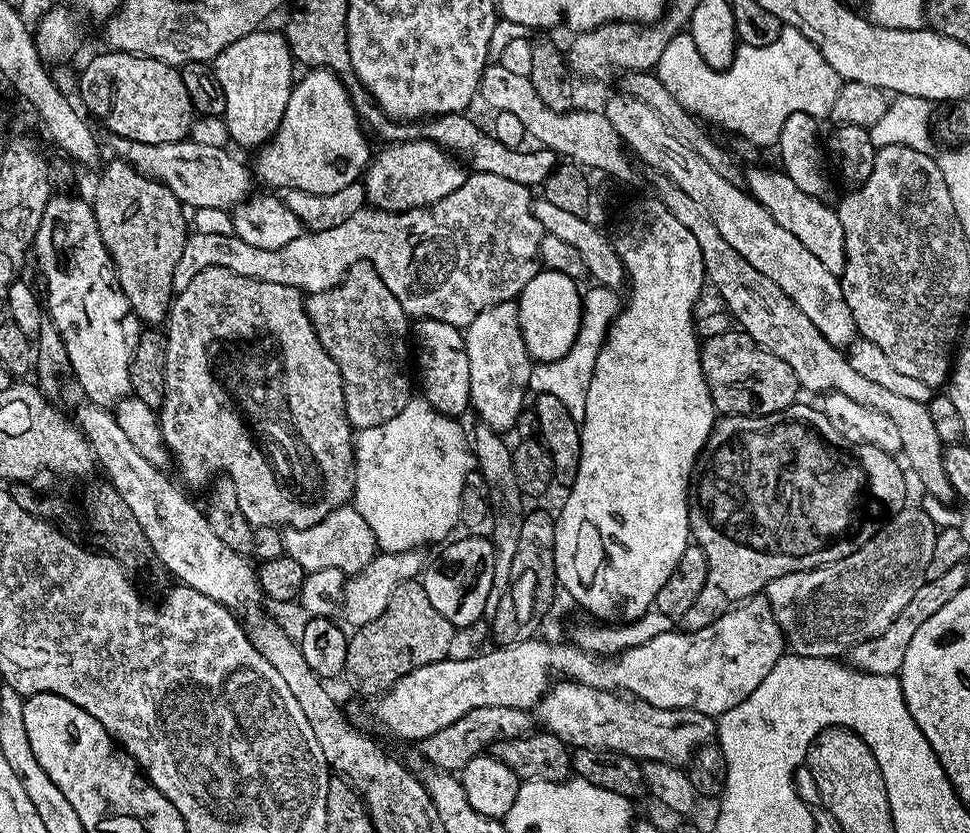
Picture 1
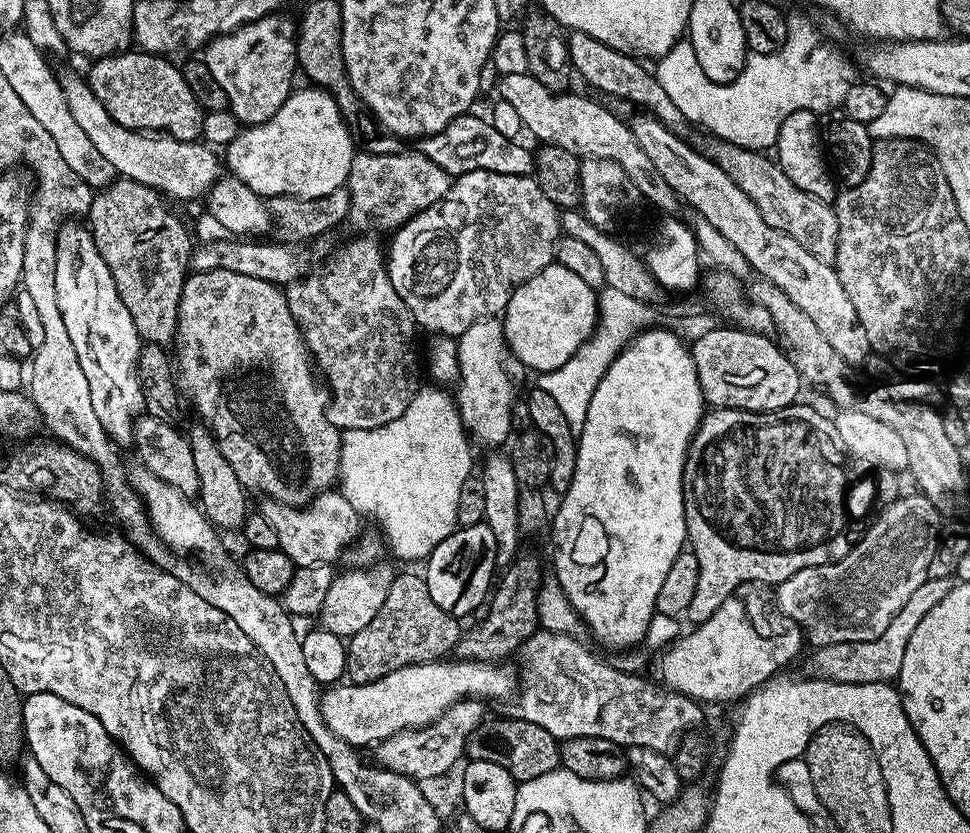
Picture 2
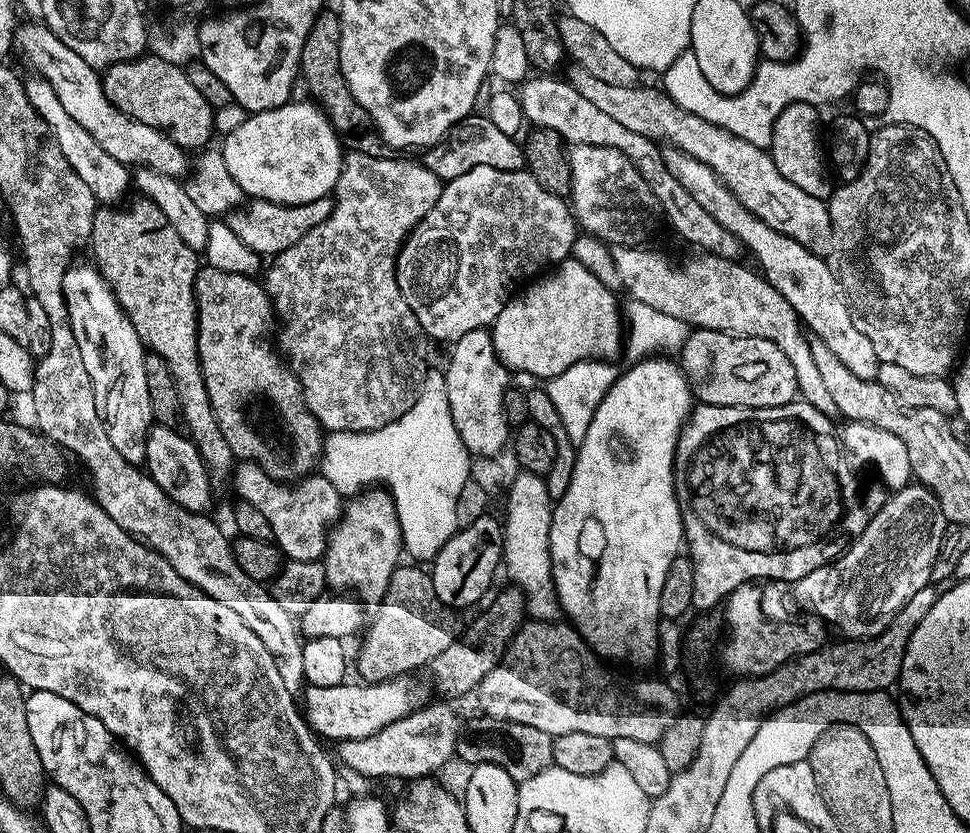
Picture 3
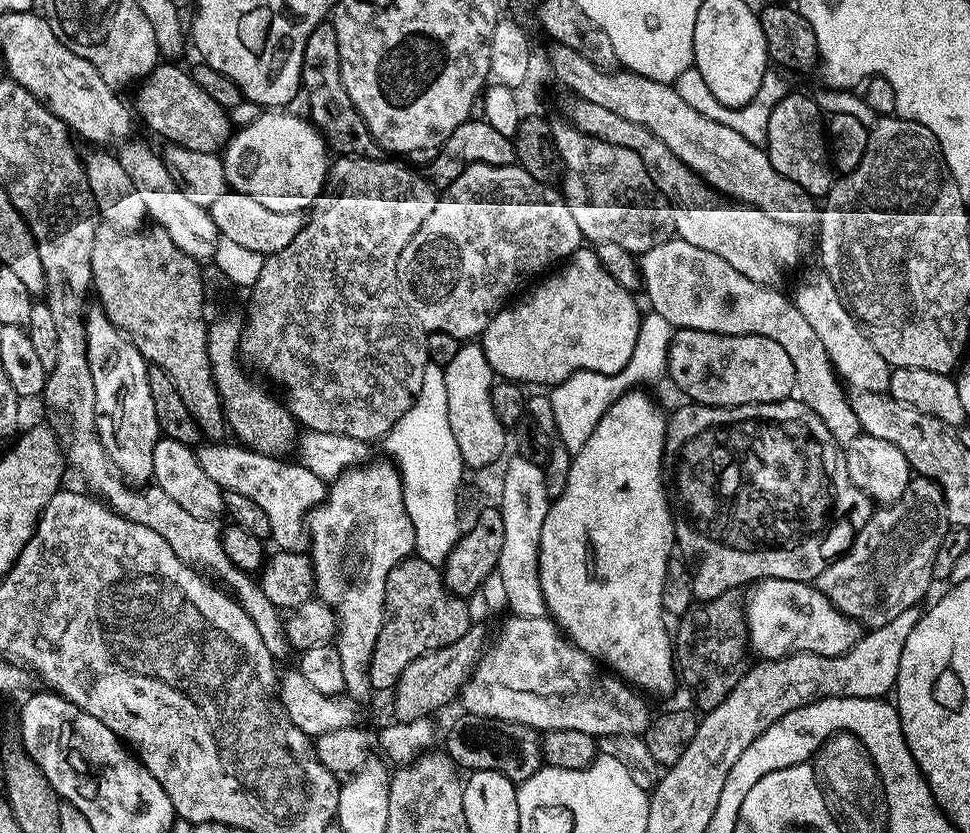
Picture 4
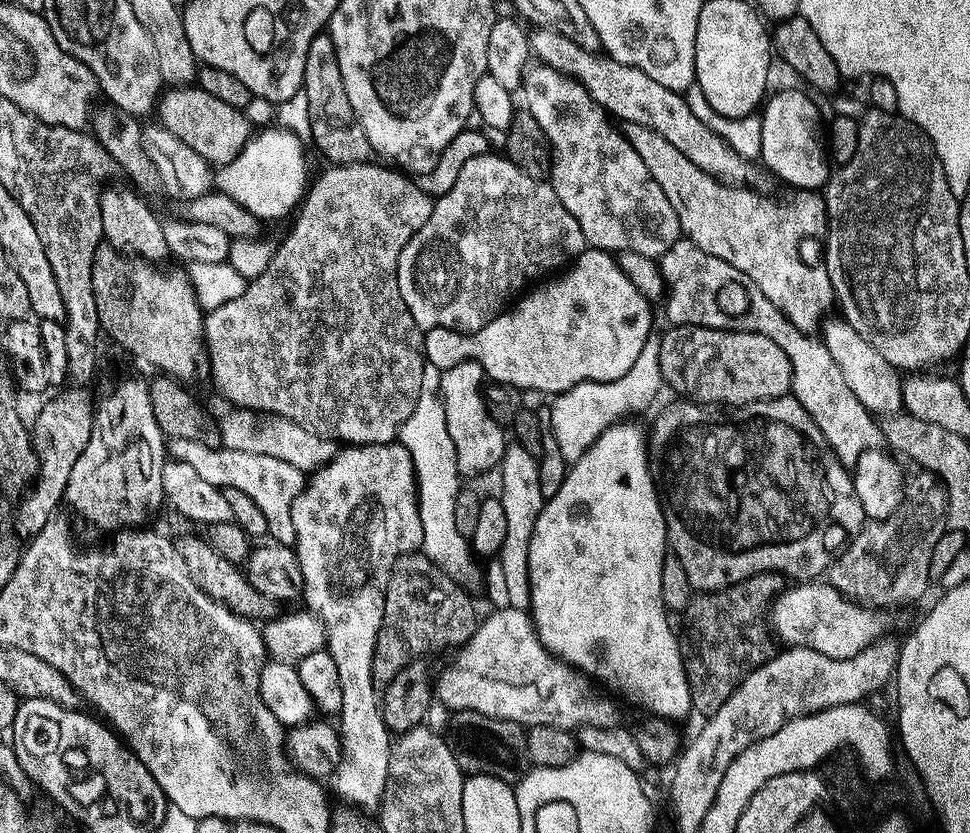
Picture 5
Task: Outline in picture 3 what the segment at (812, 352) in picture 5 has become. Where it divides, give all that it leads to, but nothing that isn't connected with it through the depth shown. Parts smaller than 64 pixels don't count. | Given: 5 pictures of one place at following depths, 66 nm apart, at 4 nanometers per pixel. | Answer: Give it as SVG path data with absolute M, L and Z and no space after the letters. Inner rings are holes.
M616 246L612 248L614 266L618 269L620 288L628 291L631 299L638 302L646 302L646 306L654 306L654 310L662 310L662 314L670 314L674 318L682 318L693 329L705 328L706 330L718 330L731 336L745 336L746 338L766 338L772 340L790 358L790 366L794 366L794 374L798 378L798 392L802 400L814 406L820 412L828 412L832 408L832 399L822 383L822 374L818 374L818 366L814 366L814 354L809 337L802 327L802 321L796 312L770 286L770 282L764 279L759 271L751 267L743 268L736 260L727 260L721 256L711 254L696 254L685 264L680 264L675 268L668 264L668 260L660 252L647 252L644 246Z

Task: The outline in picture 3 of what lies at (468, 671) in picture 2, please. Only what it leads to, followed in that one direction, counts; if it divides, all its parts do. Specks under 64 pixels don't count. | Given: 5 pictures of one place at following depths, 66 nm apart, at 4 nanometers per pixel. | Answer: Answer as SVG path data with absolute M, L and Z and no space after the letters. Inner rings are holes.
M407 675L395 676L392 680L377 684L363 682L355 682L356 684L345 682L338 686L308 684L302 692L302 697L304 696L302 715L307 720L308 727L317 737L325 741L370 738L370 734L378 734L382 726L390 726L390 722L398 722L398 718L406 718L421 707L420 688L412 679L411 675Z

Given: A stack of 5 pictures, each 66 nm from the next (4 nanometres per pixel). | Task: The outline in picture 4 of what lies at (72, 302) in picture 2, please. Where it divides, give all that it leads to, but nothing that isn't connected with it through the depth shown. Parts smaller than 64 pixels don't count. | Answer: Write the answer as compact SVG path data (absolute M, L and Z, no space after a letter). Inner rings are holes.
M99 306L87 309L84 325L90 374L94 374L96 433L129 485L147 485L154 474L154 448L162 439L158 414L154 414L154 397L150 395L150 365Z

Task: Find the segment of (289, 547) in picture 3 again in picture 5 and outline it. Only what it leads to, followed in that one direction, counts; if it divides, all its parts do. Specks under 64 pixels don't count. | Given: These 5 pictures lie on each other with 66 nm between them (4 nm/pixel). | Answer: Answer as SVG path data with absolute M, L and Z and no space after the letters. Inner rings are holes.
M186 438L168 440L166 448L171 459L186 462L186 466L193 467L214 487L221 490L233 488L234 493L250 498L266 518L271 539L278 544L295 545L292 507L306 483L305 473L298 471L287 462L282 462L279 458L272 458L269 454L243 453L242 450L223 446L211 448L202 446L202 442L190 442Z

